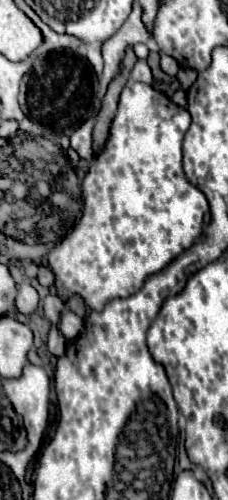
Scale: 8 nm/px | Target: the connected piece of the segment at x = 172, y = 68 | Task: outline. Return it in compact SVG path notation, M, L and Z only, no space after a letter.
M162 54L160 57L160 67L161 69L171 76L176 76L179 70L178 62L171 56Z

